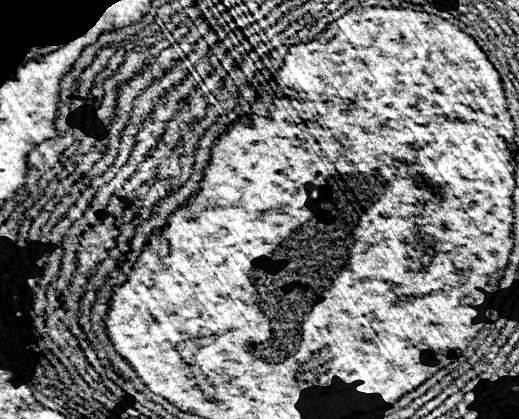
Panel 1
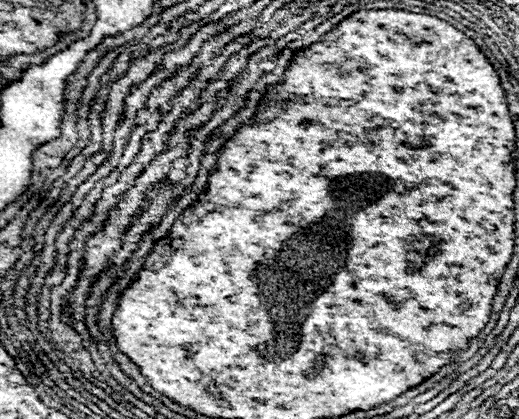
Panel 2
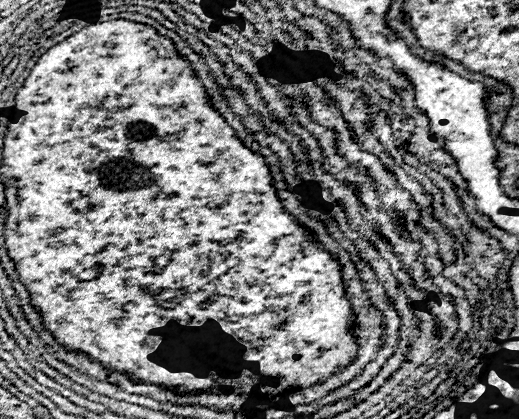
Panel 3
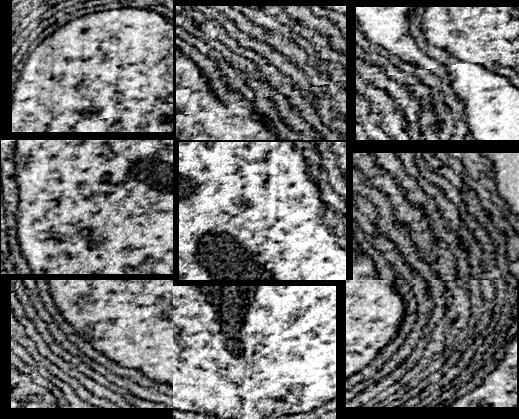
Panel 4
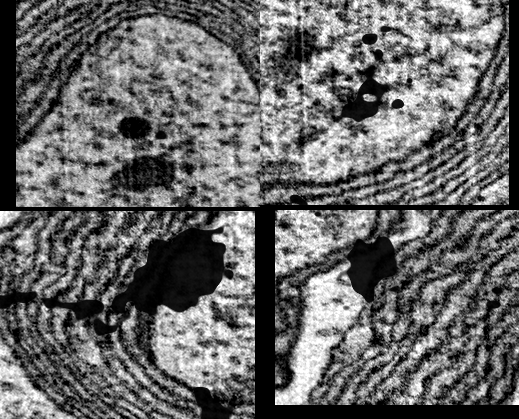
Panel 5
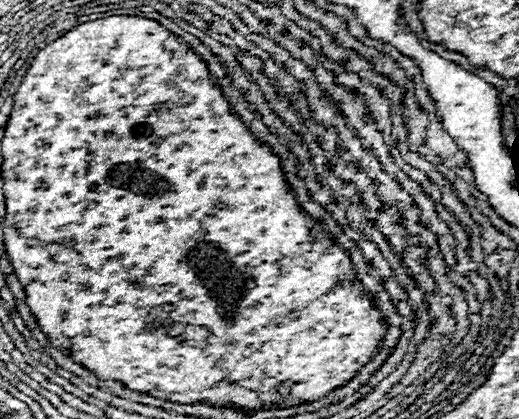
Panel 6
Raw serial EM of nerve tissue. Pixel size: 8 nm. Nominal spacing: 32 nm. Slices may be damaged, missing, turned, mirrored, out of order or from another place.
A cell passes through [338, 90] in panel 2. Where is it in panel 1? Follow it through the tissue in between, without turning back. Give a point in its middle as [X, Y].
[337, 255]

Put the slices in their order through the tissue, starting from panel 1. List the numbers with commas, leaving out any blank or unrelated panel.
1, 2, 4, 6, 5, 3

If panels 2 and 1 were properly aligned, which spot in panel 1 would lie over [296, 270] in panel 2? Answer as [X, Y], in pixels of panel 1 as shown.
[296, 270]

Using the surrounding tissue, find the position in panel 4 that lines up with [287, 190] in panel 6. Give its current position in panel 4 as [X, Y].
[305, 189]

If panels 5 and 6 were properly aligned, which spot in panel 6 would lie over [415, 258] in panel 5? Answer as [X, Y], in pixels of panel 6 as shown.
[378, 63]

